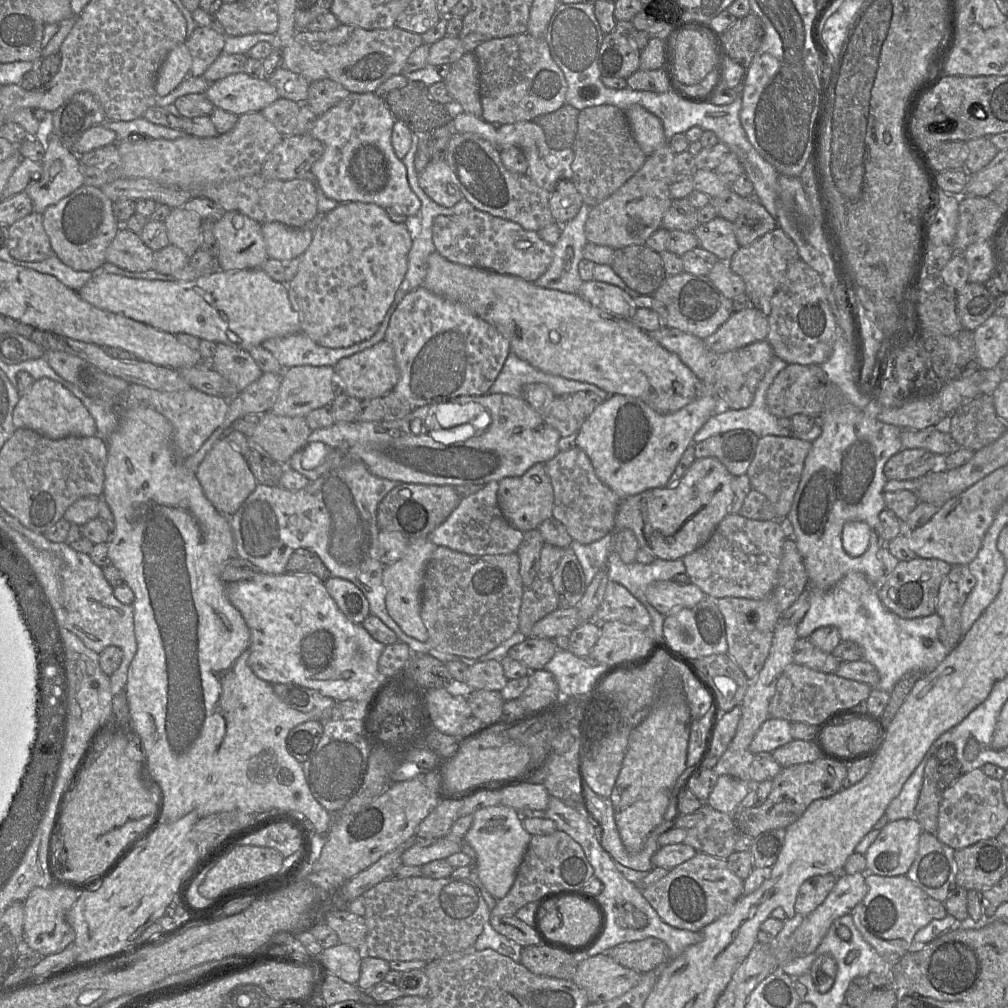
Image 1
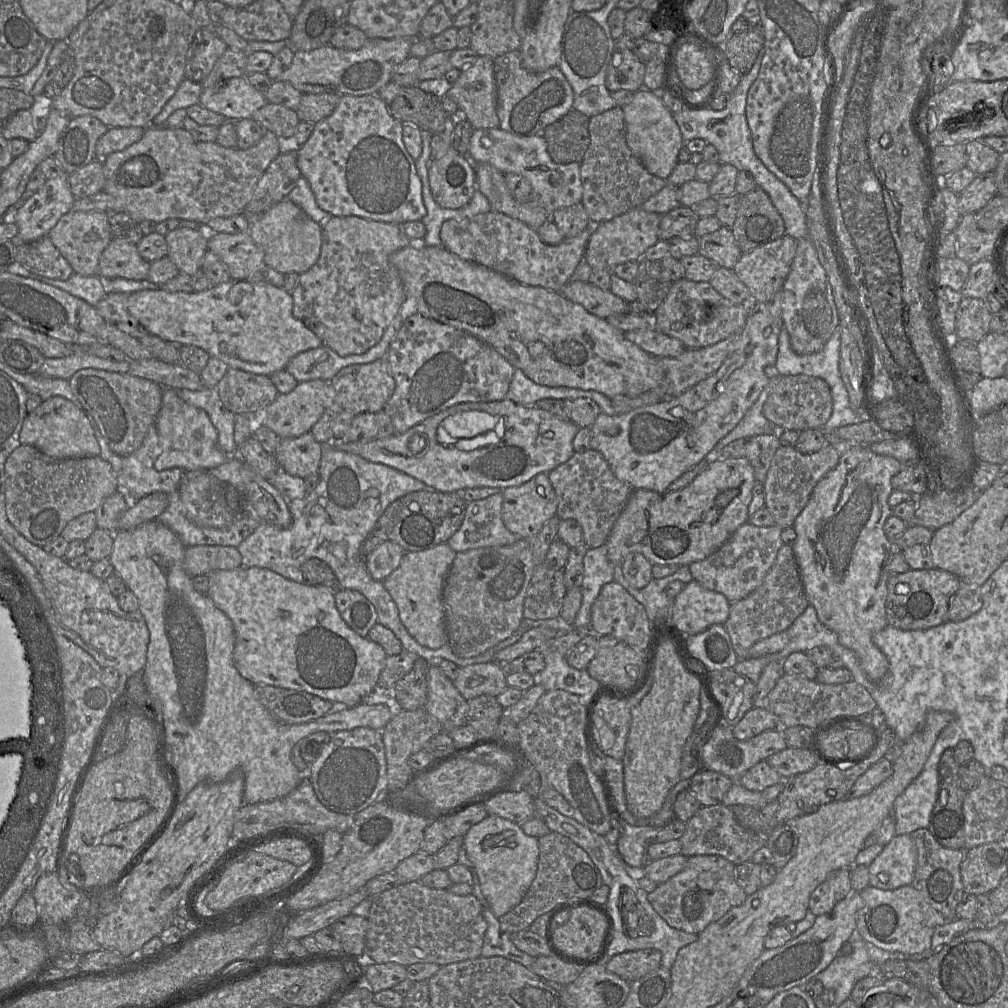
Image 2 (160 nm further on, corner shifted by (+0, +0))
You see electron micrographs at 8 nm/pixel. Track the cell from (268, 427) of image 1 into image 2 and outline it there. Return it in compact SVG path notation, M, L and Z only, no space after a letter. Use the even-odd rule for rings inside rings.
M309 431L296 438L281 438L274 456L282 470L305 479L319 473L322 448Z

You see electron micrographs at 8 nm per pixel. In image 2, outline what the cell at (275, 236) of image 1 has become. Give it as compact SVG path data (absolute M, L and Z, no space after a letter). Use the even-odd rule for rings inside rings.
M284 199L262 215L251 217L249 235L264 251L264 264L282 274L302 274L318 260L322 245L321 224L312 220L298 205Z

